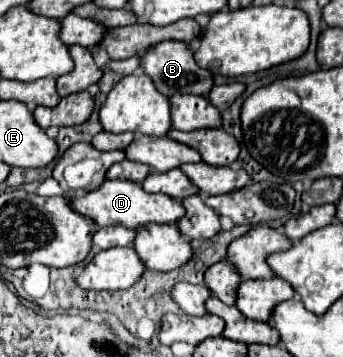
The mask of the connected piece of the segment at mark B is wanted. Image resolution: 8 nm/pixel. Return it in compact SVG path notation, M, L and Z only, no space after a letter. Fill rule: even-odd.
M162 41L144 51L140 55L140 65L144 67L144 73L152 79L156 89L170 97L174 93L192 93L192 95L206 95L212 87L212 73L208 69L202 69L194 63L192 51L188 43L184 41Z

